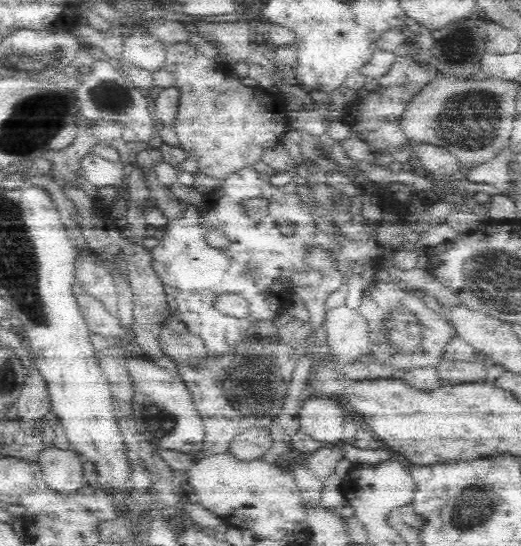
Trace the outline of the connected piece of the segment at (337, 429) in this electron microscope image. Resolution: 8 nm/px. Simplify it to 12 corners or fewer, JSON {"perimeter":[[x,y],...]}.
{"perimeter":[[328,397],[301,403],[300,430],[326,446],[344,437],[343,407]]}

